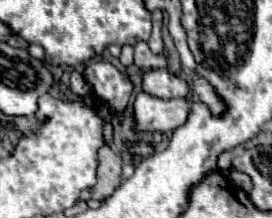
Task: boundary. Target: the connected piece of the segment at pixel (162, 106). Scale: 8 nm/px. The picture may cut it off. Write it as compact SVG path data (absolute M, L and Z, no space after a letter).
M138 92L134 98L134 132L166 132L170 134L188 118L190 102L184 98L162 100L152 98L150 94Z

